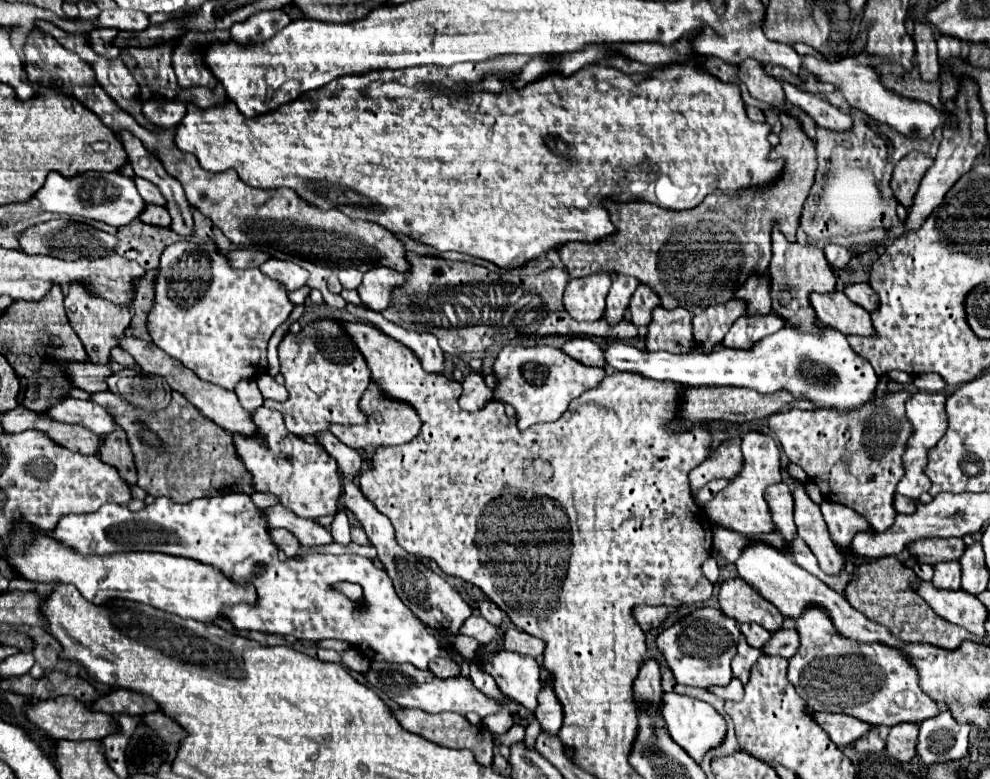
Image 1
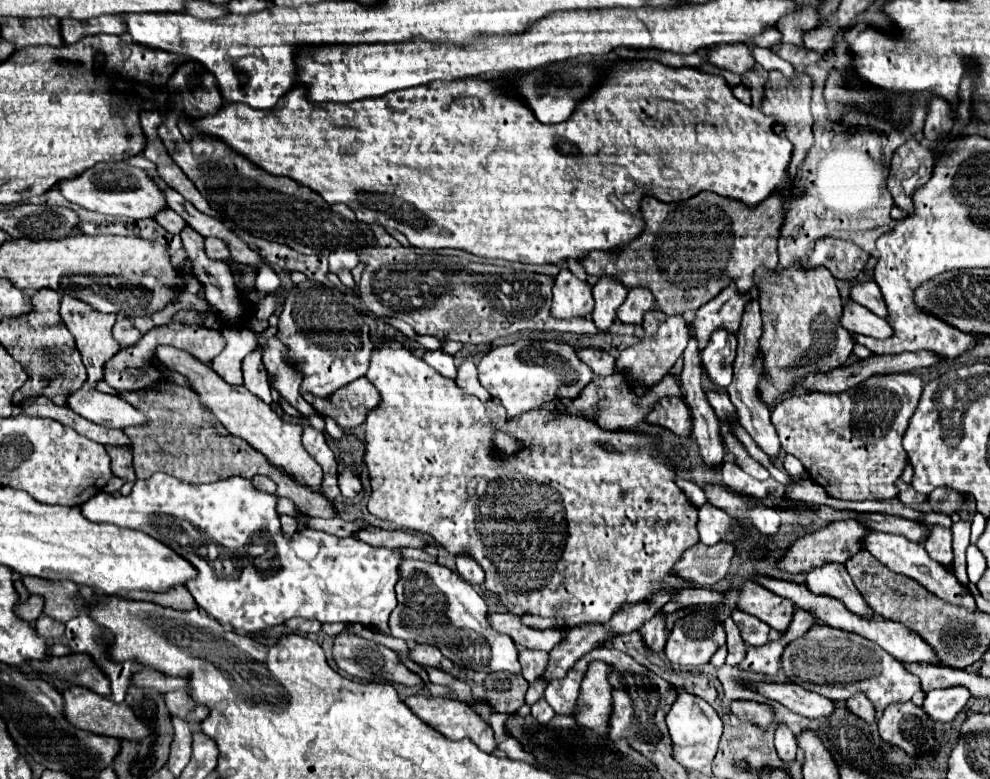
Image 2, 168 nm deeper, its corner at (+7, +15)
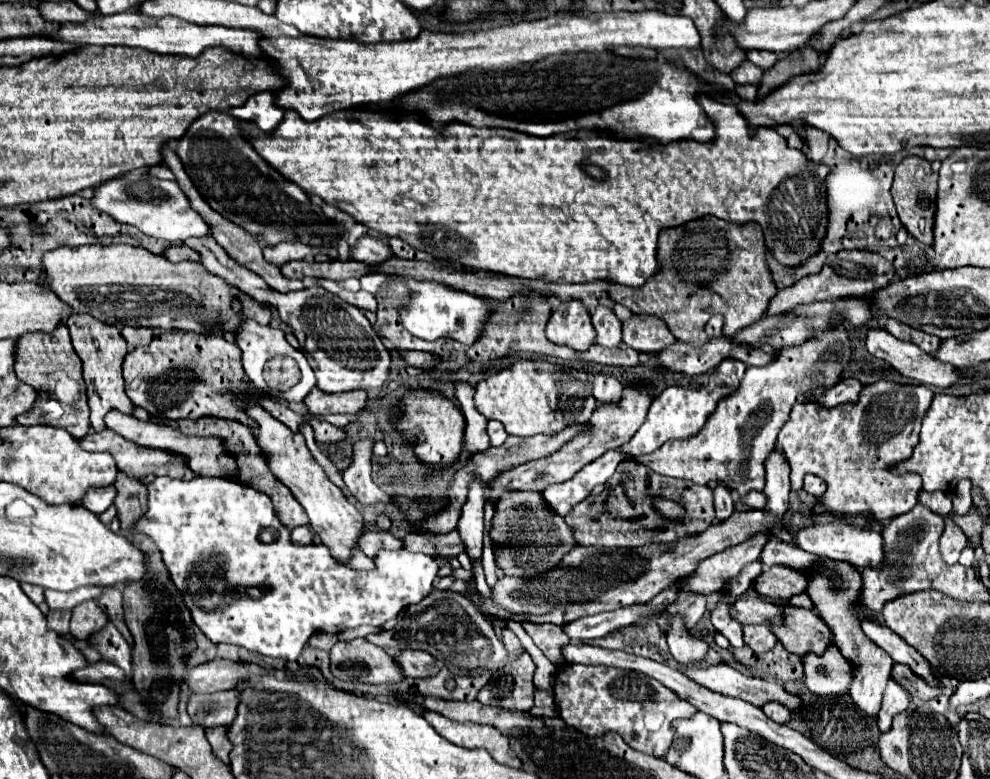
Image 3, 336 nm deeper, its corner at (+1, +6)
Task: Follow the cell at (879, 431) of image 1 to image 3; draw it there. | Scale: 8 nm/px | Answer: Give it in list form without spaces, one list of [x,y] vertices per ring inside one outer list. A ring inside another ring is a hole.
[[[879,379],[871,385],[865,385],[863,387],[863,397],[859,399],[859,405],[839,405],[839,409],[819,409],[815,403],[797,403],[791,411],[791,419],[785,423],[785,427],[781,429],[779,433],[779,449],[785,453],[789,465],[791,465],[791,489],[797,491],[801,489],[801,481],[807,473],[813,473],[813,475],[819,475],[821,479],[827,481],[827,491],[825,495],[821,495],[819,503],[827,509],[833,509],[833,511],[841,511],[841,513],[873,513],[879,521],[885,521],[885,519],[893,519],[897,515],[903,515],[907,513],[909,509],[913,509],[917,505],[917,497],[919,497],[919,491],[921,491],[921,481],[919,481],[919,475],[893,475],[889,471],[891,465],[899,463],[899,461],[905,461],[907,457],[911,457],[915,445],[919,443],[919,431],[921,431],[921,421],[931,405],[931,399],[933,399],[933,391],[925,385],[901,385],[901,383],[895,383],[895,381],[887,381],[887,379]]]

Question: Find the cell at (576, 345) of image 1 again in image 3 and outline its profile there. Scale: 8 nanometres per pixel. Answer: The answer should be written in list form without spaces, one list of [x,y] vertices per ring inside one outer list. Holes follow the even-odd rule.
[[[595,375],[593,381],[593,397],[597,399],[597,403],[619,403],[621,401],[621,391],[623,385],[609,375]]]

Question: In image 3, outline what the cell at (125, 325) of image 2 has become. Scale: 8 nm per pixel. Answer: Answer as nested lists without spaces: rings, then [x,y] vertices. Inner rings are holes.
[[[123,327],[121,335],[125,337],[125,341],[127,341],[131,347],[149,345],[151,339],[153,339],[153,331],[151,331],[149,327]]]

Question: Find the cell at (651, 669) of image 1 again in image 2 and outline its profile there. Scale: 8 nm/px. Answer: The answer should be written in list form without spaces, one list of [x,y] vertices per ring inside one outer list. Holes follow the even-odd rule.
[[[661,612],[657,616],[653,616],[653,620],[645,622],[639,632],[641,632],[645,648],[649,652],[653,652],[653,654],[663,652],[663,646],[665,646],[665,620],[663,620]]]

